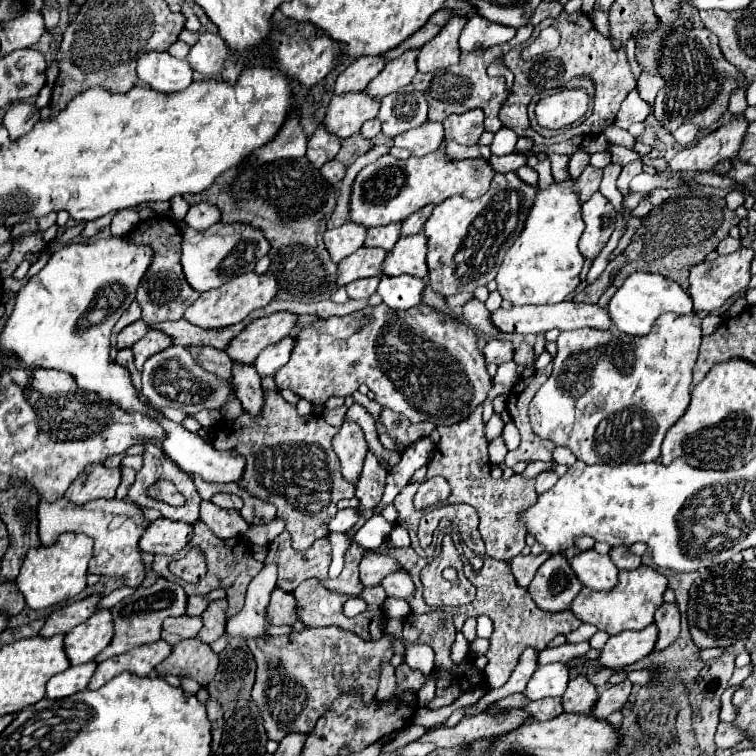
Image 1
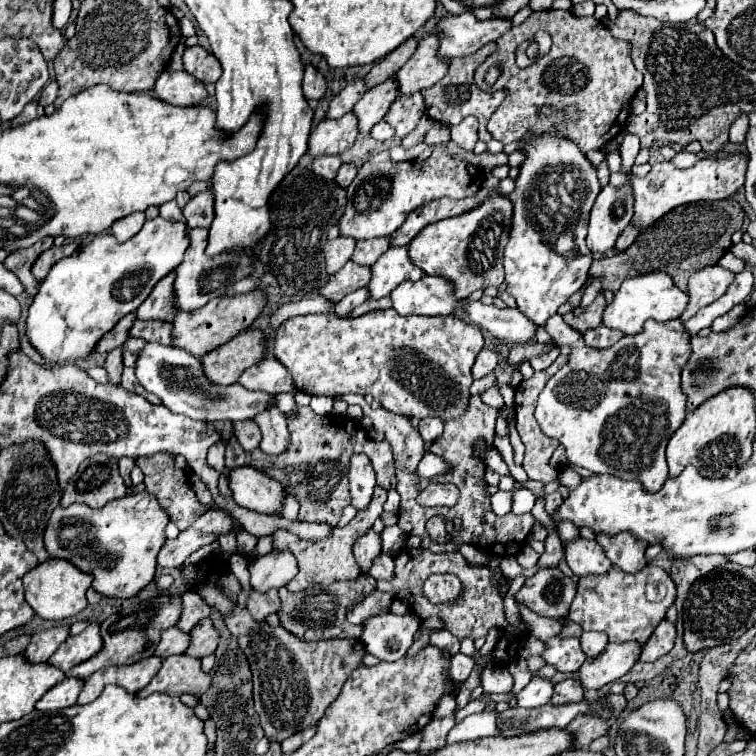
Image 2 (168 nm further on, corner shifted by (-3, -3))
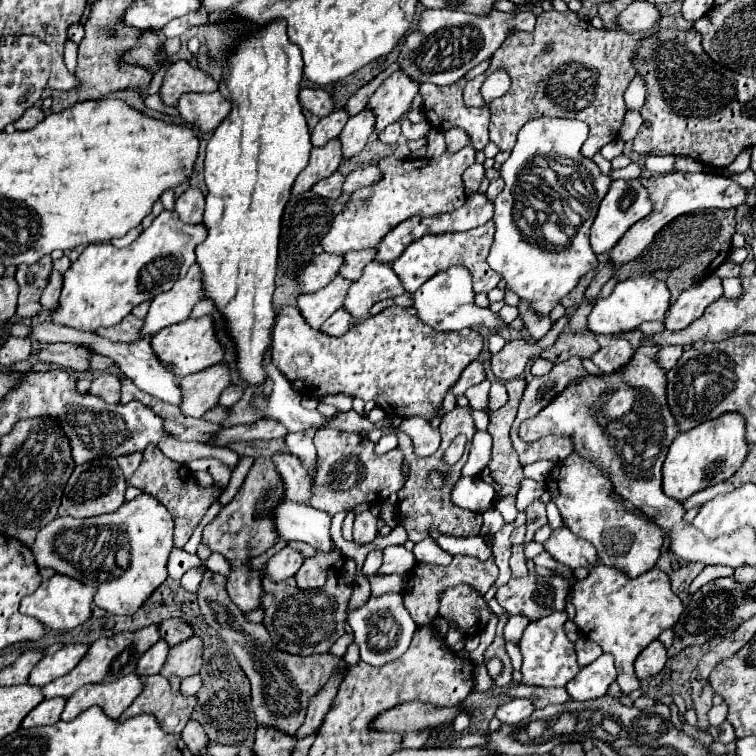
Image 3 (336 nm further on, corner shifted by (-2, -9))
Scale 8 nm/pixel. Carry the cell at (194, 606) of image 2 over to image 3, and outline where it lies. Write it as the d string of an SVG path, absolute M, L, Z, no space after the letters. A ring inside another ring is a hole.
M167 618L159 624L163 640L167 640L171 646L187 640L193 636L193 626L187 624L183 618Z

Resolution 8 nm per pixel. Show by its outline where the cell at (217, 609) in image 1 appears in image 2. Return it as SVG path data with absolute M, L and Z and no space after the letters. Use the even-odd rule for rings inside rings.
M204 618L190 630L190 644L184 654L194 658L204 658L214 654L216 646L218 646L218 632L214 630L212 620Z

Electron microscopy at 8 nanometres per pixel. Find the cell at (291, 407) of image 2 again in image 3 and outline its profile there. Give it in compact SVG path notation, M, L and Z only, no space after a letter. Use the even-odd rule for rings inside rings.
M313 430L305 432L291 432L285 436L287 448L301 458L301 464L309 476L315 474L315 462L317 462L317 450L313 446Z

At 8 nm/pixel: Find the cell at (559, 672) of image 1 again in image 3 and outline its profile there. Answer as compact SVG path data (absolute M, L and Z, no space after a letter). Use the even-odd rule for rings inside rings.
M515 698L515 700L499 706L499 710L497 710L495 716L501 722L505 722L505 724L513 724L515 726L515 724L527 720L533 714L533 710L535 708L533 708L531 700L527 700L527 698Z

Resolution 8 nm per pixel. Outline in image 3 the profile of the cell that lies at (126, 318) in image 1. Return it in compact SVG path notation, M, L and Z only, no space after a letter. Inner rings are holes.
M49 344L49 348L41 350L39 354L31 354L25 362L19 362L13 366L15 372L25 372L31 370L31 366L35 362L55 362L63 368L71 368L71 370L87 370L89 368L89 360L91 360L93 352L89 352L89 348L79 346L79 344Z

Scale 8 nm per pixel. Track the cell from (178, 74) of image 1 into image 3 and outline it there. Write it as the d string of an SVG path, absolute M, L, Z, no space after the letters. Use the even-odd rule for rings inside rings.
M219 92L185 94L181 100L177 100L175 108L187 124L199 126L203 132L213 132L229 114L229 102Z

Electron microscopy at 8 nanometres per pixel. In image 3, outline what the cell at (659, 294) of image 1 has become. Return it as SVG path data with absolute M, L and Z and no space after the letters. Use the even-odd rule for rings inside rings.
M653 276L643 278L629 278L625 282L619 282L609 298L597 300L593 306L593 312L589 314L589 330L595 334L609 334L617 336L621 332L633 332L647 320L665 320L665 314L669 310L669 288L663 280L657 280Z

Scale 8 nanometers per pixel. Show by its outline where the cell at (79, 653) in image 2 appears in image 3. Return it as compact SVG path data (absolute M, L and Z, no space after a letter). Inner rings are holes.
M69 644L69 646L63 646L57 654L45 656L33 668L33 672L29 676L29 684L45 686L45 684L49 684L55 678L65 676L71 668L75 668L83 660L87 648L89 648L87 644Z

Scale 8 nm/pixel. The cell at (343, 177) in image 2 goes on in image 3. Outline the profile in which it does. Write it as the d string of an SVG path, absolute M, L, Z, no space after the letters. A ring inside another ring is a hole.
M365 166L365 168L357 168L353 170L349 176L345 176L345 184L343 184L343 192L351 194L357 188L369 186L379 178L379 170L377 166Z

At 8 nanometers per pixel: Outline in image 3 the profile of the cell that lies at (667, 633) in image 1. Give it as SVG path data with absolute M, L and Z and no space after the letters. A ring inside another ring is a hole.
M653 640L635 660L635 676L641 680L641 678L647 678L647 676L653 676L657 672L663 670L667 662L667 648L659 642L659 640Z

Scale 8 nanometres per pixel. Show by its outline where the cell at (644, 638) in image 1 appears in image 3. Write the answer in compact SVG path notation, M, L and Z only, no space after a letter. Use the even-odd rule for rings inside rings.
M601 654L593 664L579 670L579 674L567 682L571 700L593 700L605 696L609 686L617 680L617 670L611 654Z

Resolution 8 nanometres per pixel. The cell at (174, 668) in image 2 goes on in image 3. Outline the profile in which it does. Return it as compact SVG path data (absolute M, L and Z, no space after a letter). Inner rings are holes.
M153 674L153 676L145 676L143 692L133 700L125 716L121 716L119 720L127 720L131 716L151 712L157 716L165 732L177 734L185 728L195 704L197 704L197 696L185 696L181 692L173 692L169 678L161 674Z

